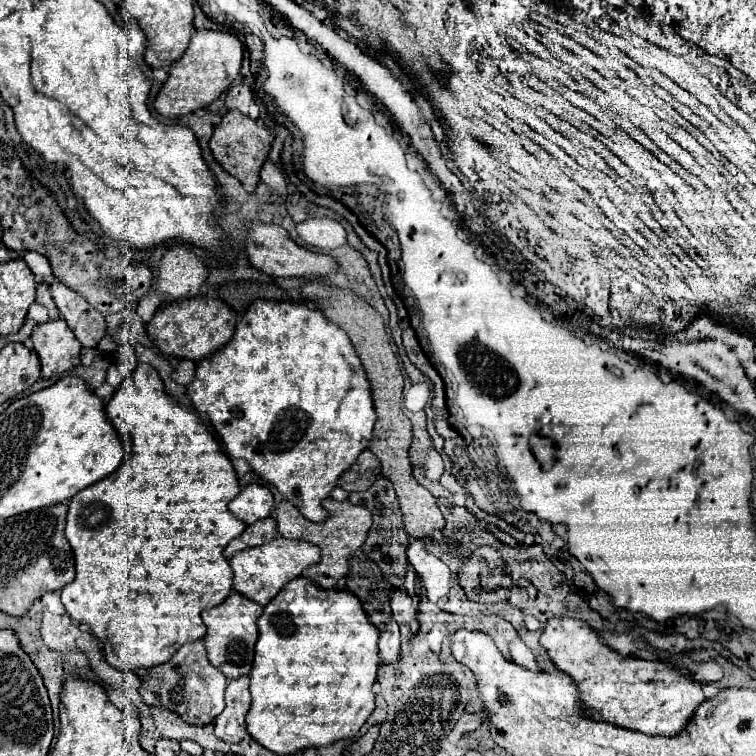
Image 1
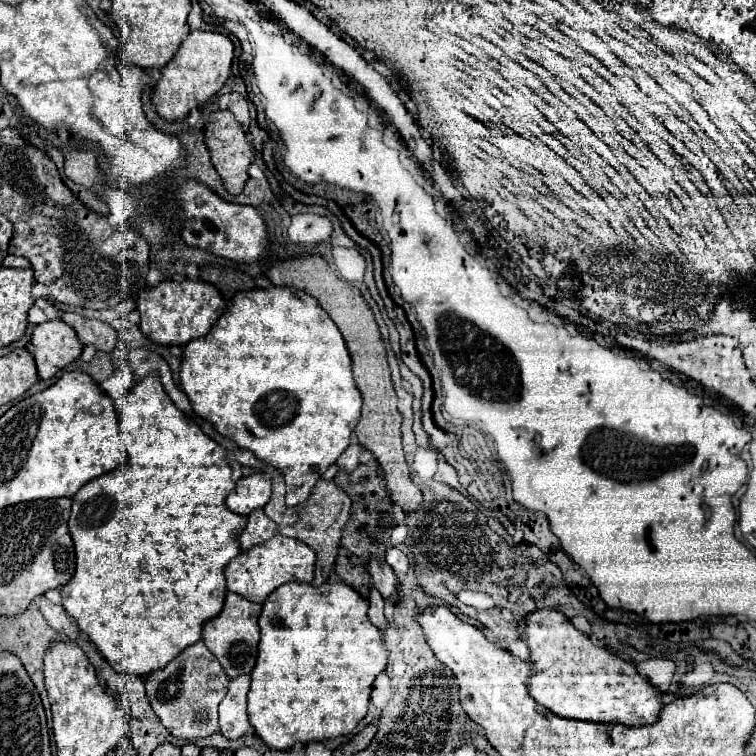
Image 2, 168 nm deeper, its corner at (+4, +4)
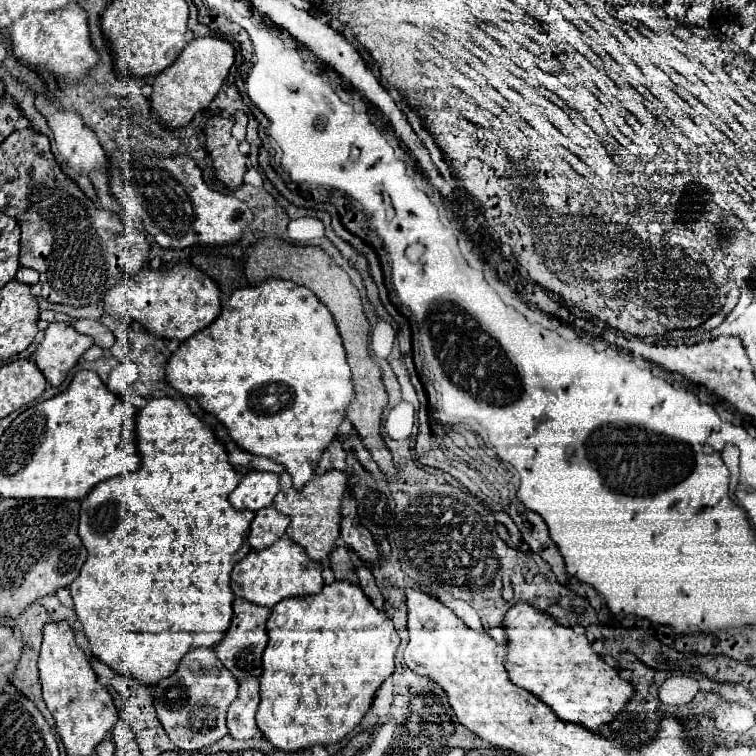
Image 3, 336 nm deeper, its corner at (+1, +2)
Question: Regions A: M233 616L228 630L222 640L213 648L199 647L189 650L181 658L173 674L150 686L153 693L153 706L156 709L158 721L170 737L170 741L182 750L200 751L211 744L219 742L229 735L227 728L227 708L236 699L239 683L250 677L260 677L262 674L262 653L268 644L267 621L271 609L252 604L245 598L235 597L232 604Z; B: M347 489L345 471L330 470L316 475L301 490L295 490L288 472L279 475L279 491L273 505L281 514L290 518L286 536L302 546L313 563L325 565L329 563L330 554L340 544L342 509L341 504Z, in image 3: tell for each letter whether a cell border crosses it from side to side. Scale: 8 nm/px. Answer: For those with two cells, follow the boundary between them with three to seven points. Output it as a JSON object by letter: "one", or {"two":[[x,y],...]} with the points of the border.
{"A":{"two":[[213,648],[217,659],[238,683]]},"B":"one"}

